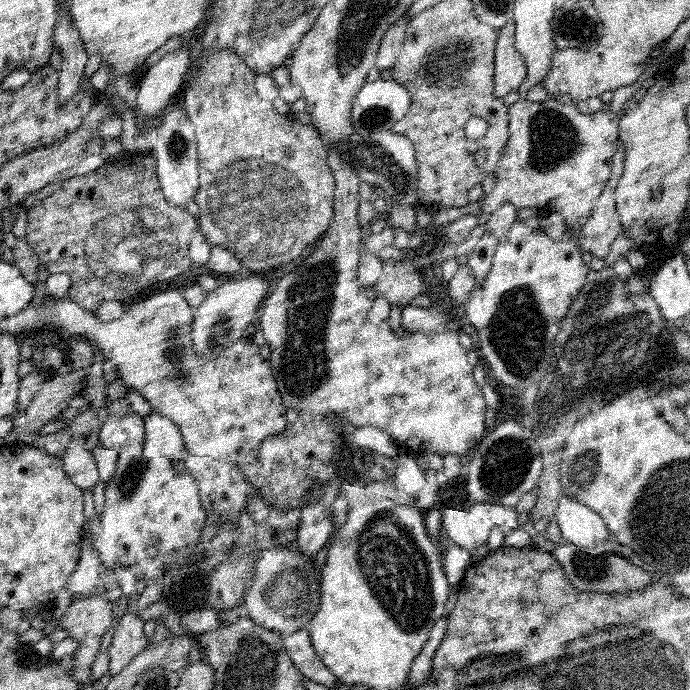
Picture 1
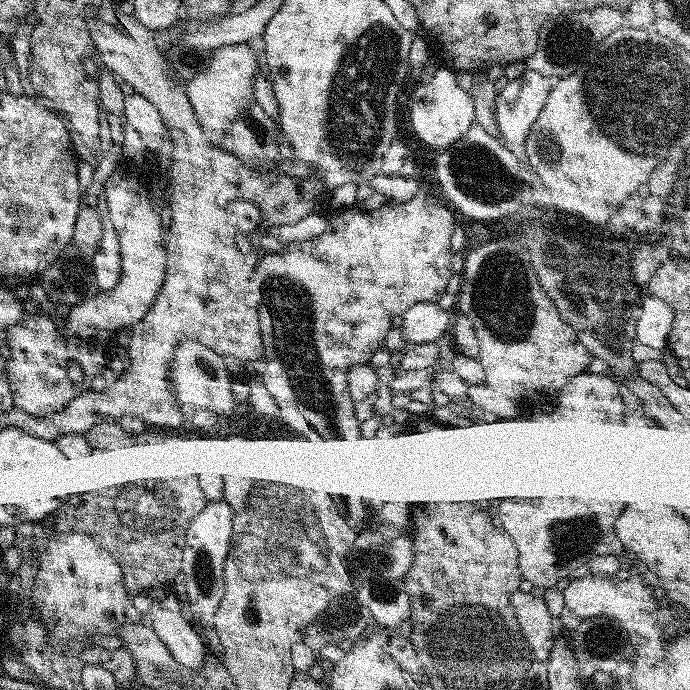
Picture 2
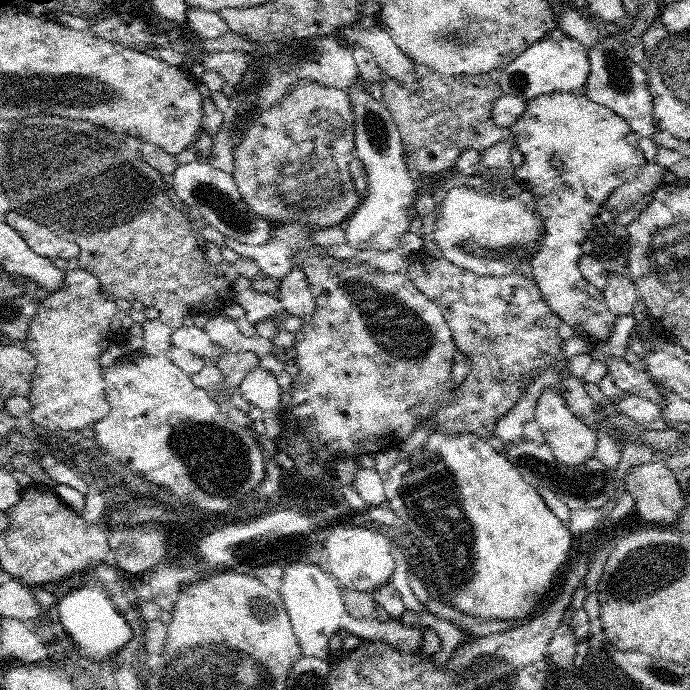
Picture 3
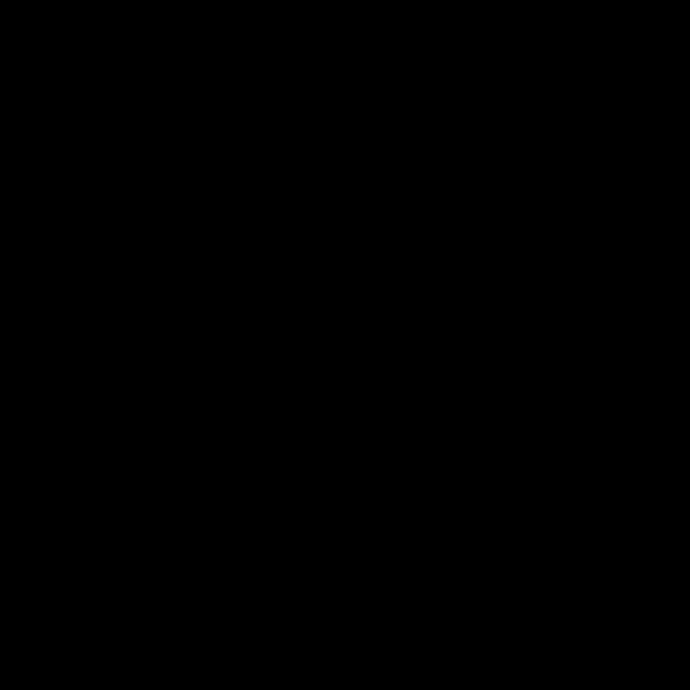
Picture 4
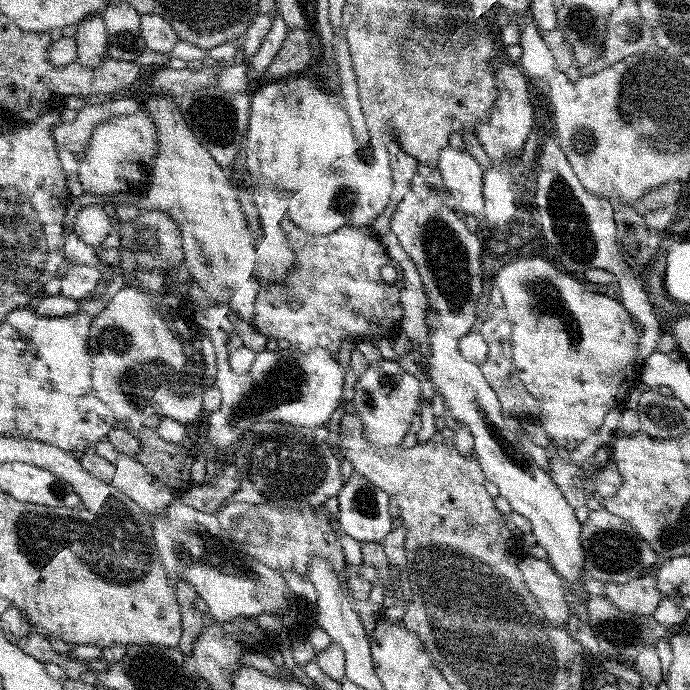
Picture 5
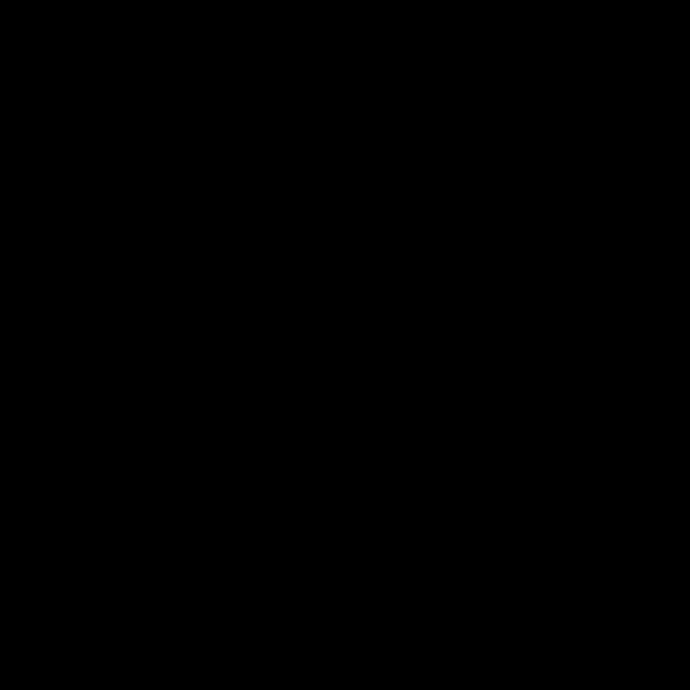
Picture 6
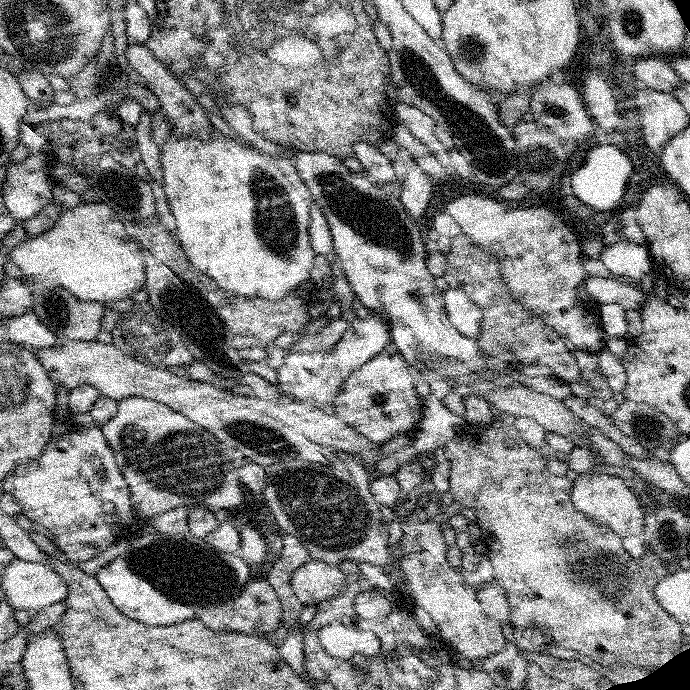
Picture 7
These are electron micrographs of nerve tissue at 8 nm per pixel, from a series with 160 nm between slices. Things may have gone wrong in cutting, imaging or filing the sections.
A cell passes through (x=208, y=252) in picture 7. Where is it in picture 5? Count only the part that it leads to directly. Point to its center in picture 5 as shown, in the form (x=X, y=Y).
(x=335, y=172)

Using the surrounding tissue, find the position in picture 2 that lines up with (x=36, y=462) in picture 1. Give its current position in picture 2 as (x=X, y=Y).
(x=40, y=257)

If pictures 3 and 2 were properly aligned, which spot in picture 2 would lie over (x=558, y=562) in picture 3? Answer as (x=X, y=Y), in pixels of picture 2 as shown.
(x=281, y=16)

